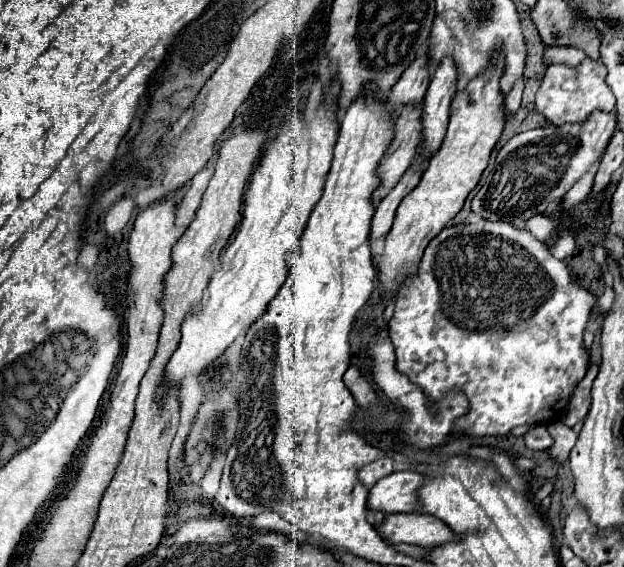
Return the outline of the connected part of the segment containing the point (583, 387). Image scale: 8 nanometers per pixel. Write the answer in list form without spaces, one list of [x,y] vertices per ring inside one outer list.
[[[591,363],[589,369],[587,369],[585,379],[577,385],[577,391],[571,397],[571,403],[569,403],[569,407],[563,415],[563,423],[567,427],[573,427],[573,425],[581,423],[585,419],[585,415],[589,411],[589,401],[591,401],[591,383],[597,377],[597,371],[599,371],[599,367],[595,363]]]

